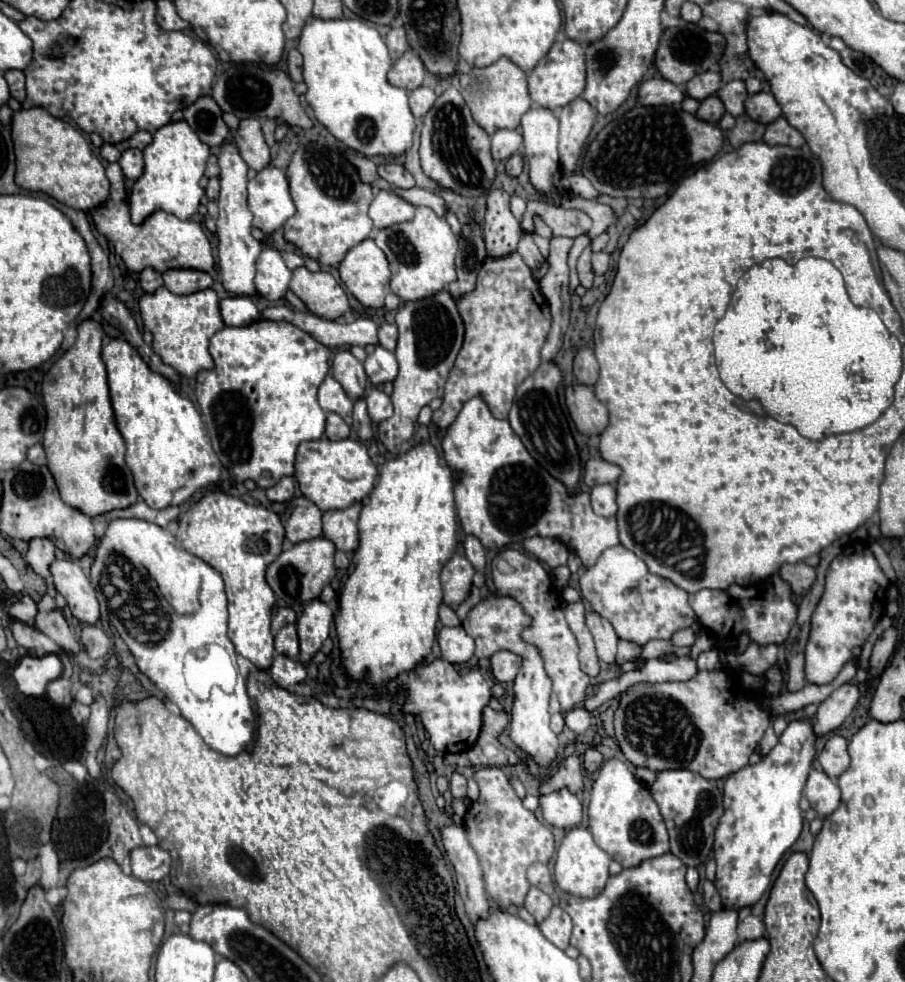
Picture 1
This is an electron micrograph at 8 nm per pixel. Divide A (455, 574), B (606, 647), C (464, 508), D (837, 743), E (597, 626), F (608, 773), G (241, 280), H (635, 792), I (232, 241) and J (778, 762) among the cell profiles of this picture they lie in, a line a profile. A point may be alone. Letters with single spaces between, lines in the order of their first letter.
A
B E
C
D
F H
G I
J

